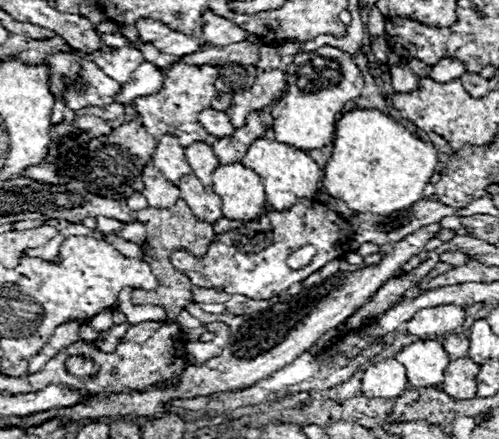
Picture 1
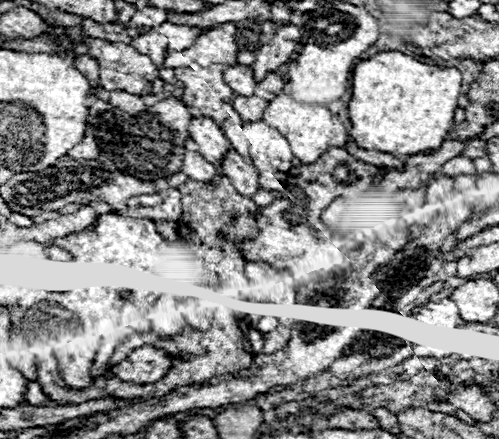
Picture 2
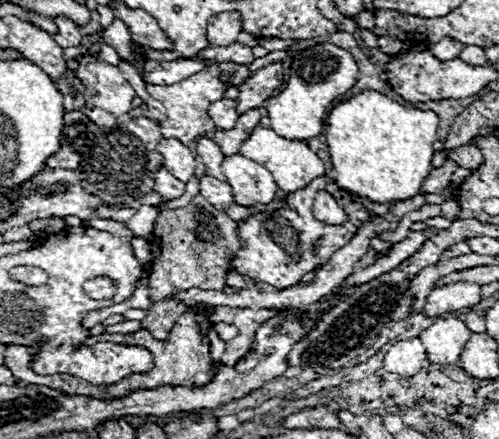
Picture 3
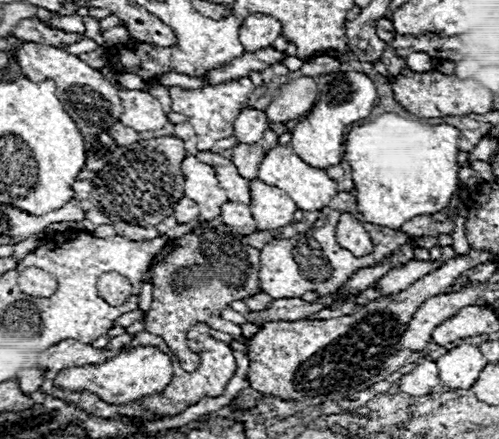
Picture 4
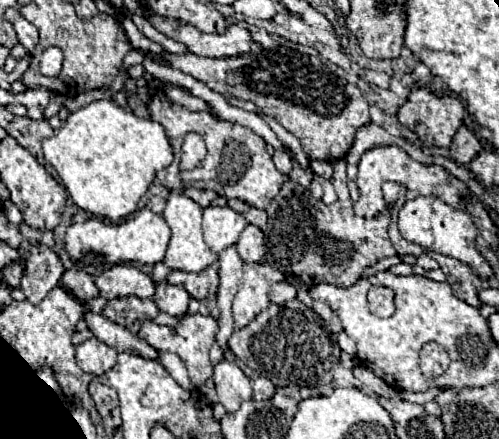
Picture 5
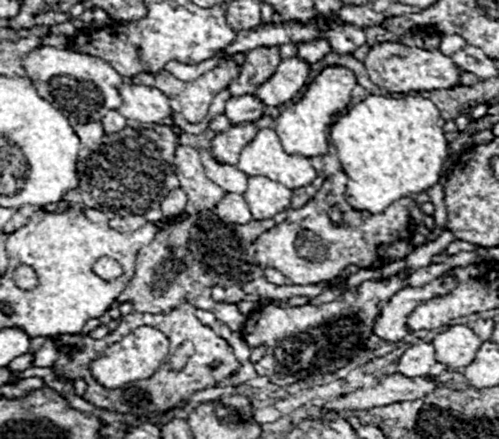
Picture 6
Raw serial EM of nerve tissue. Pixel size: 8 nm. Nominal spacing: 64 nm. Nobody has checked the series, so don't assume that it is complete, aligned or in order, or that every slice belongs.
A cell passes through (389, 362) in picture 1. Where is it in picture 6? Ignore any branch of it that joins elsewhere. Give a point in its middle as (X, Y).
(416, 362)

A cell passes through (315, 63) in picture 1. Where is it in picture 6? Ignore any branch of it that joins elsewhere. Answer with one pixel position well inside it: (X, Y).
(304, 128)

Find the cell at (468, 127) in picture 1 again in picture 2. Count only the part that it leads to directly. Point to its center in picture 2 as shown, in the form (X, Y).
(444, 38)

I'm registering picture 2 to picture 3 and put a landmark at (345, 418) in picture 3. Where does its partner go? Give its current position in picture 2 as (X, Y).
(388, 419)

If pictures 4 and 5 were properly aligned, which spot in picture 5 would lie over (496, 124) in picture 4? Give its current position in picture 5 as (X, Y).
(13, 117)

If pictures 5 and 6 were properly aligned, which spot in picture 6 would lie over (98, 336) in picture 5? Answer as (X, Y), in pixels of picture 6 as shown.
(255, 29)

